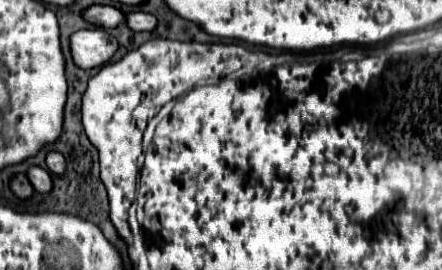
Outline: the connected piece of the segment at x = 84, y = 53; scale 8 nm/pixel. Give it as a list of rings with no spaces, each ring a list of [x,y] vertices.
[[[80,29],[70,35],[70,55],[80,69],[92,69],[104,65],[118,49],[116,39],[104,29]]]

